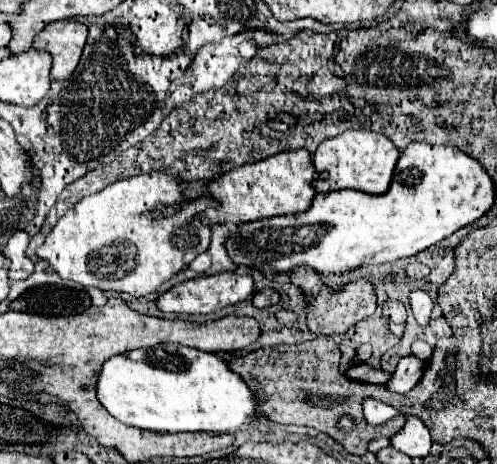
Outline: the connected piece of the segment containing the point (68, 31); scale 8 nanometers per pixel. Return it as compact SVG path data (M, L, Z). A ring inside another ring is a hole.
M69 18L47 24L33 40L33 46L47 50L53 56L51 76L55 80L67 80L81 58L83 46L87 42L87 26Z

